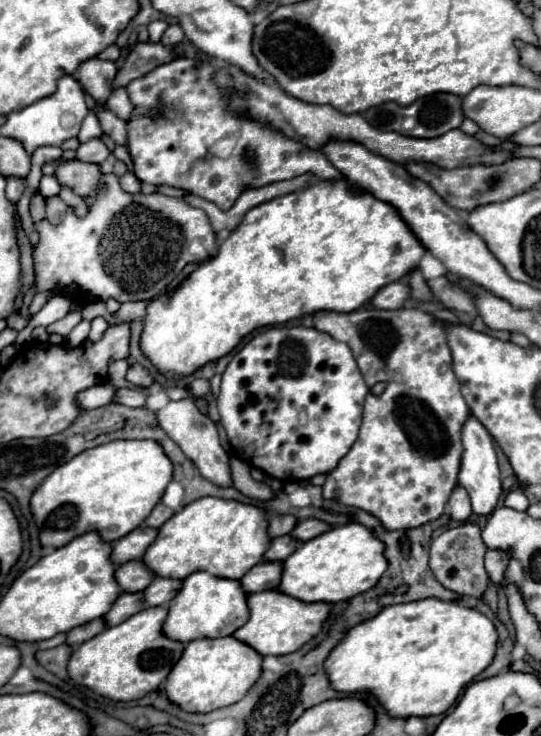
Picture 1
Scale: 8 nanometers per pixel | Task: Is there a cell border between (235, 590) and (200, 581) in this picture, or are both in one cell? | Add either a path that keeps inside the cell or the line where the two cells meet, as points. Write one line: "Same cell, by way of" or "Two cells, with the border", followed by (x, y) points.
Same cell, by way of (224, 596), (212, 602)

